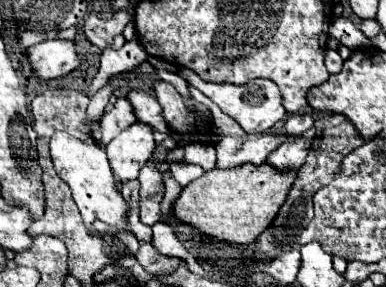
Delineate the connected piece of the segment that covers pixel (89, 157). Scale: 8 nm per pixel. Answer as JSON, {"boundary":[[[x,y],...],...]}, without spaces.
{"boundary":[[[55,133],[51,139],[51,159],[55,163],[57,175],[69,185],[73,199],[83,215],[85,221],[105,221],[119,231],[129,231],[127,229],[127,213],[129,213],[129,203],[123,199],[119,187],[115,185],[115,175],[109,167],[107,153],[103,147],[83,143],[79,139],[73,139],[69,133]]]}

